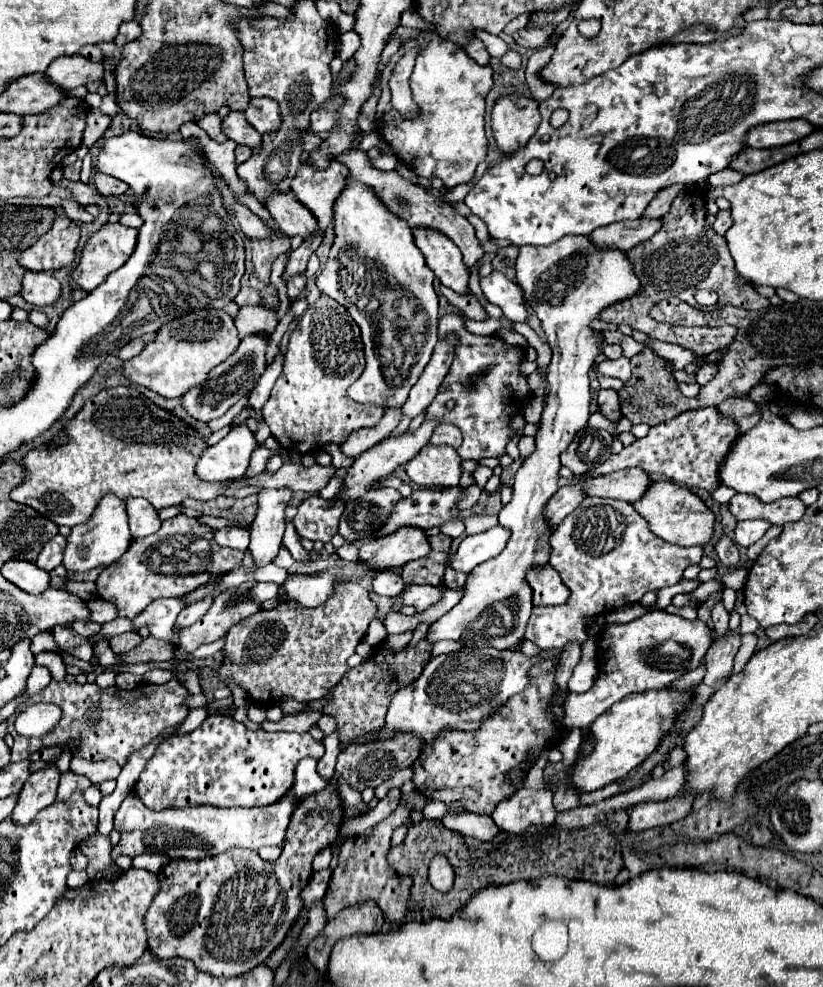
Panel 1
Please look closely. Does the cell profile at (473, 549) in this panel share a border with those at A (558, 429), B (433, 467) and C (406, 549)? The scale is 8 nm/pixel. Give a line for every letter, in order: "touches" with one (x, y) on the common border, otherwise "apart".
A: touches (500, 551)
B: apart
C: apart

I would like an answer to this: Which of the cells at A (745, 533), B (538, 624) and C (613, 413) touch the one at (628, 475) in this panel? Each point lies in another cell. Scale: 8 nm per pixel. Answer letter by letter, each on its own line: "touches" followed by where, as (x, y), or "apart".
A: apart
B: touches (610, 498)
C: apart

